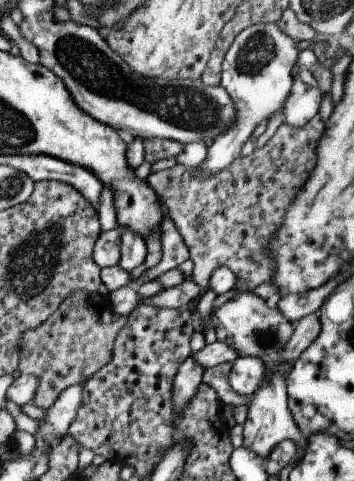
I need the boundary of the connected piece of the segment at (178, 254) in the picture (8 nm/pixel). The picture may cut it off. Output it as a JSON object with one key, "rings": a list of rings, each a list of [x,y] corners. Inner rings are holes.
{"rings":[[[159,195],[158,198],[163,214],[162,234],[160,234],[162,258],[158,265],[145,272],[144,279],[149,281],[158,278],[166,271],[177,268],[190,257],[188,247],[186,246],[182,235],[176,229],[172,218],[170,218],[169,211],[167,210],[164,202],[162,202],[162,198],[160,198]]]}

